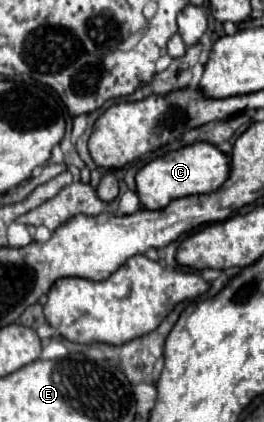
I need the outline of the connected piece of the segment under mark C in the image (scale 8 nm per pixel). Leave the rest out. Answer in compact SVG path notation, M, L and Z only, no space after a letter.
M197 142L181 150L167 152L165 156L159 156L153 162L145 164L137 172L135 180L137 180L137 194L141 204L149 210L159 210L177 198L215 192L225 184L229 174L231 174L231 156L223 154L217 146L209 142Z

